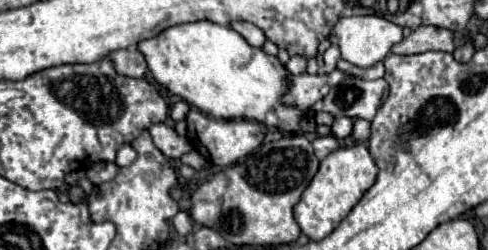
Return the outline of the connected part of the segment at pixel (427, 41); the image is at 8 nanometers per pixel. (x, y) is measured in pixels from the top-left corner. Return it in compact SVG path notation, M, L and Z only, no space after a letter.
M421 25L413 29L409 37L405 37L401 43L397 43L391 53L395 55L419 55L427 51L447 51L453 53L453 33L449 29L439 29L439 27L429 27Z

